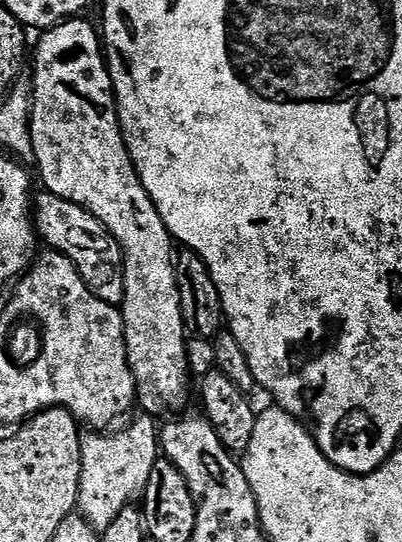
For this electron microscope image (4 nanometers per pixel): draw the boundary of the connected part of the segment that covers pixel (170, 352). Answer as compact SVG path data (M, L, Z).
M78 16L69 18L66 22L60 22L57 26L51 26L48 30L40 35L41 38L37 42L37 55L32 55L31 66L33 62L33 78L31 77L31 109L29 112L29 135L33 141L33 156L32 161L37 162L37 170L41 173L41 182L46 191L55 196L59 196L63 200L67 200L71 204L79 204L85 209L91 211L105 227L113 233L113 239L121 245L121 252L125 256L125 299L122 300L119 307L123 316L123 324L125 325L125 343L127 344L127 360L129 367L133 373L133 382L135 383L135 398L141 401L141 406L146 415L158 416L165 410L165 406L169 410L177 410L173 412L181 412L185 405L189 402L189 380L191 381L191 373L188 366L188 354L185 351L187 341L187 331L185 328L185 317L181 311L181 293L179 292L179 284L177 283L177 263L175 261L175 239L169 233L167 224L163 220L163 216L159 216L159 212L155 208L155 204L151 200L151 196L147 192L147 188L143 188L143 184L137 175L137 169L133 166L131 156L127 152L127 144L125 137L121 131L121 123L117 121L117 103L113 96L113 81L109 75L109 68L105 61L103 53L103 42L99 37L99 30L92 26L89 22L84 22L84 17Z

